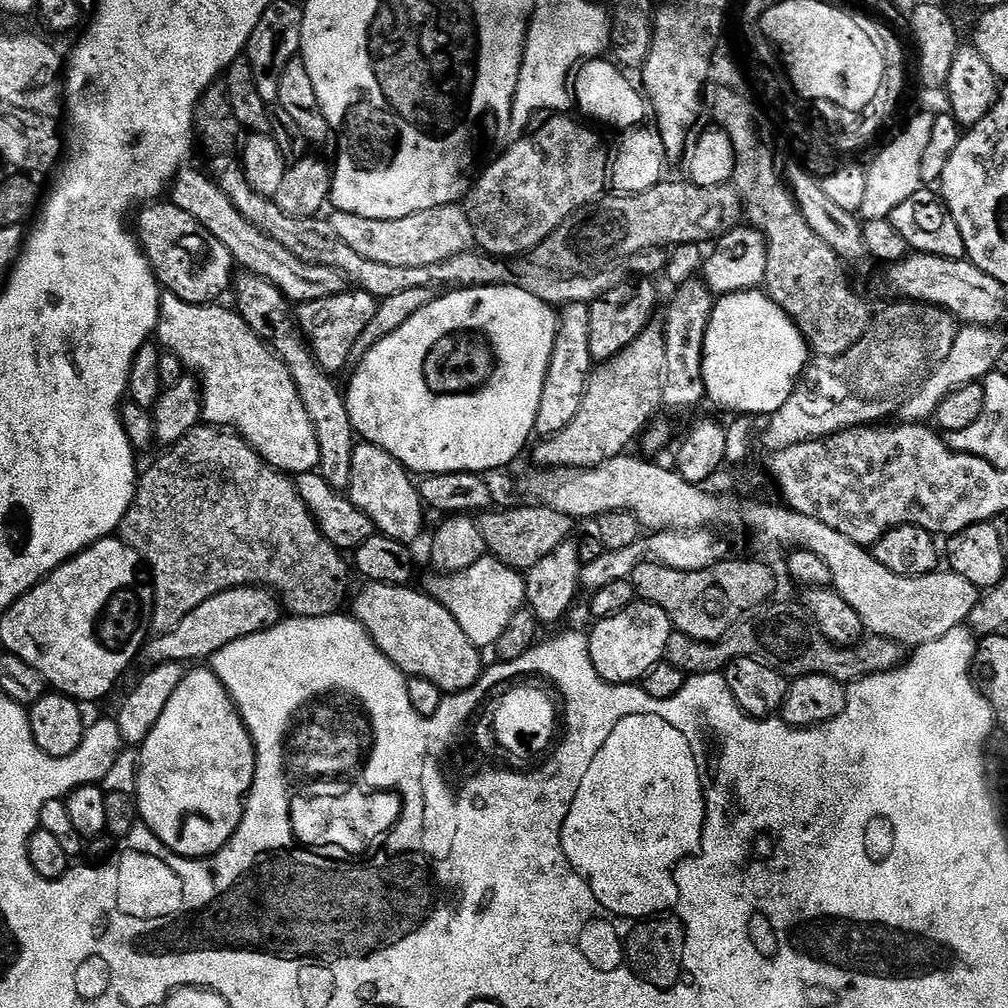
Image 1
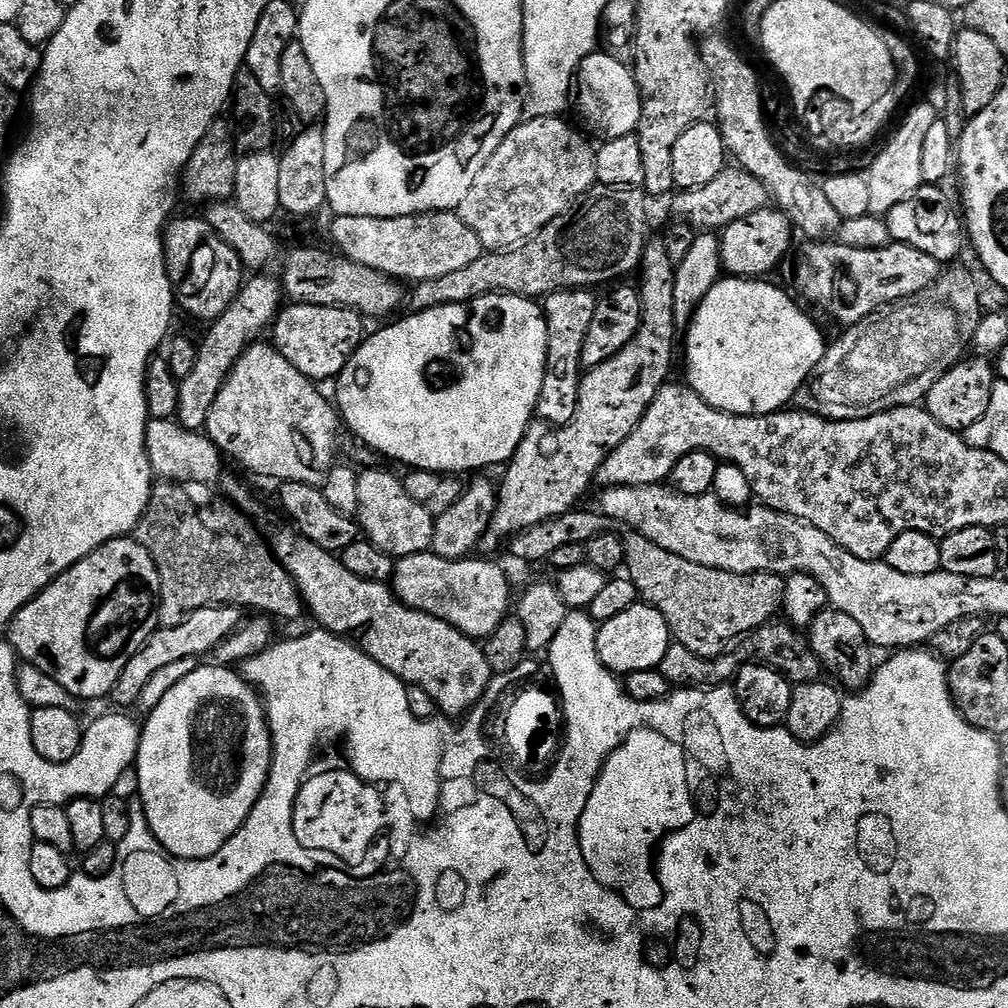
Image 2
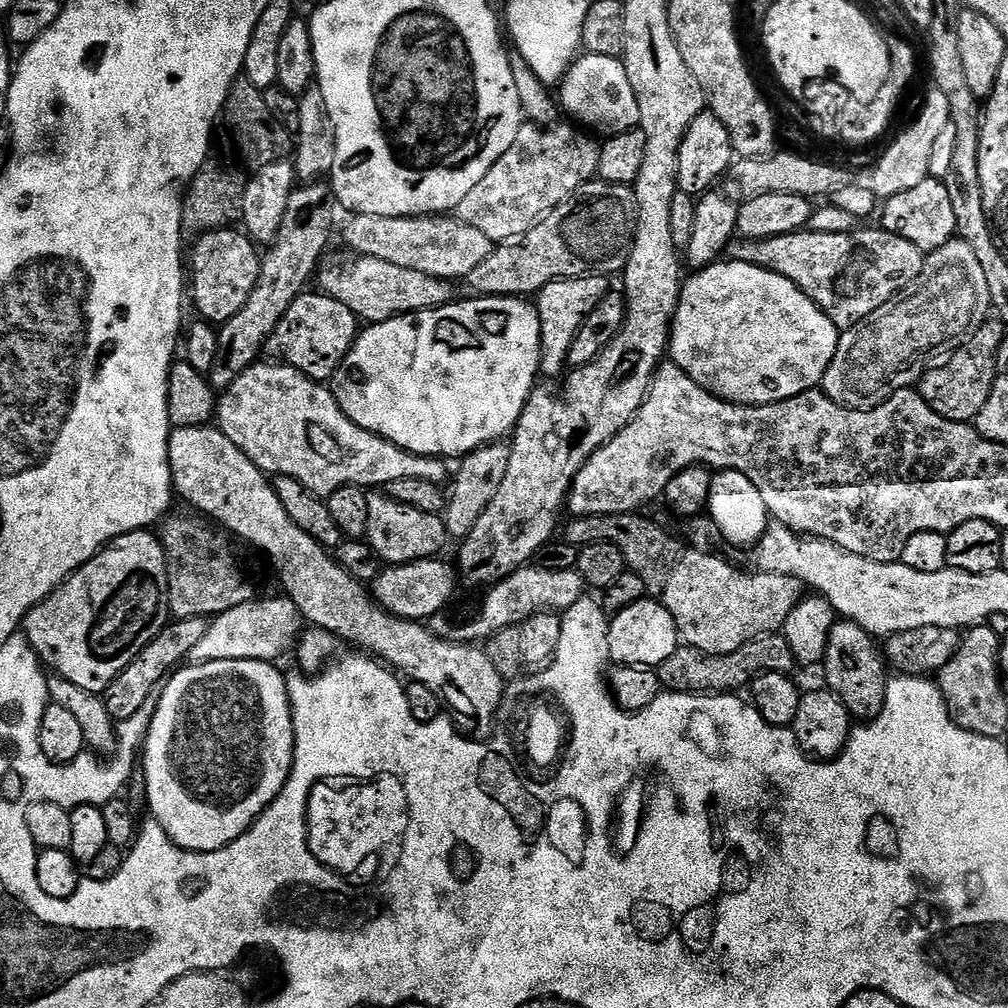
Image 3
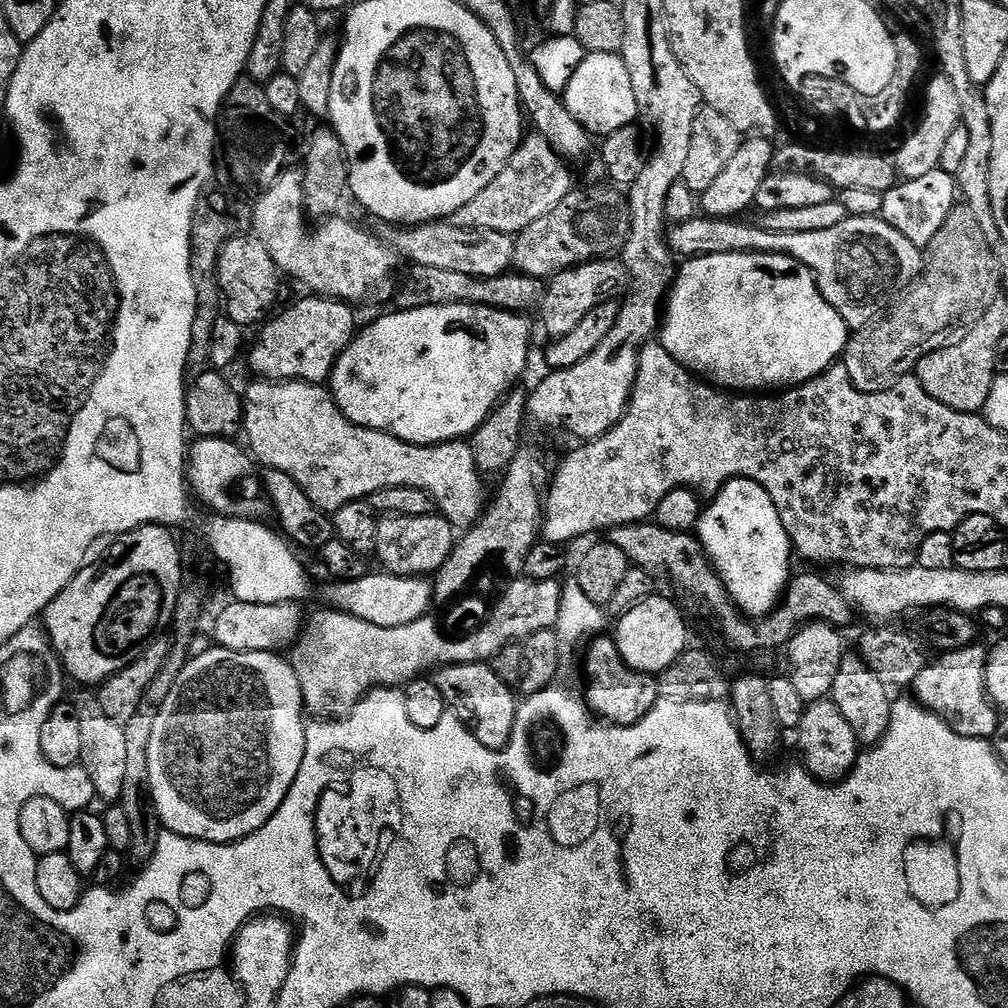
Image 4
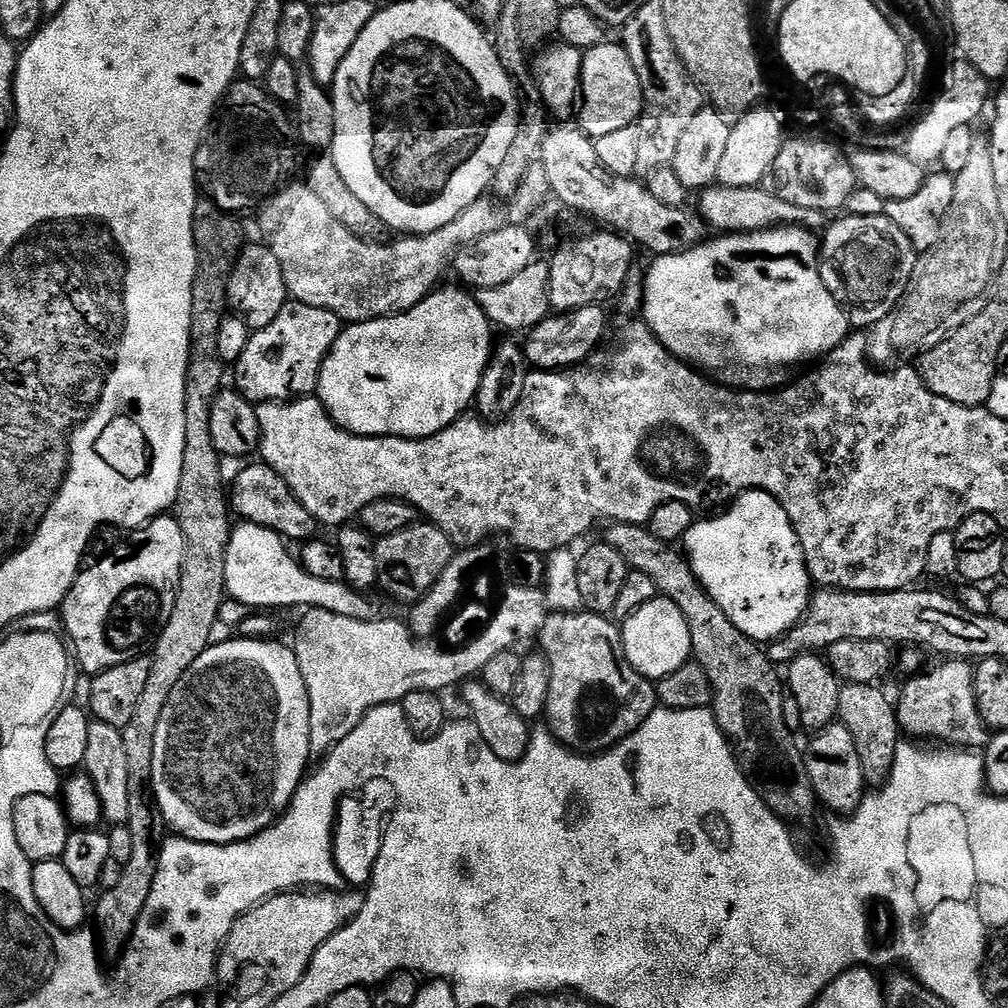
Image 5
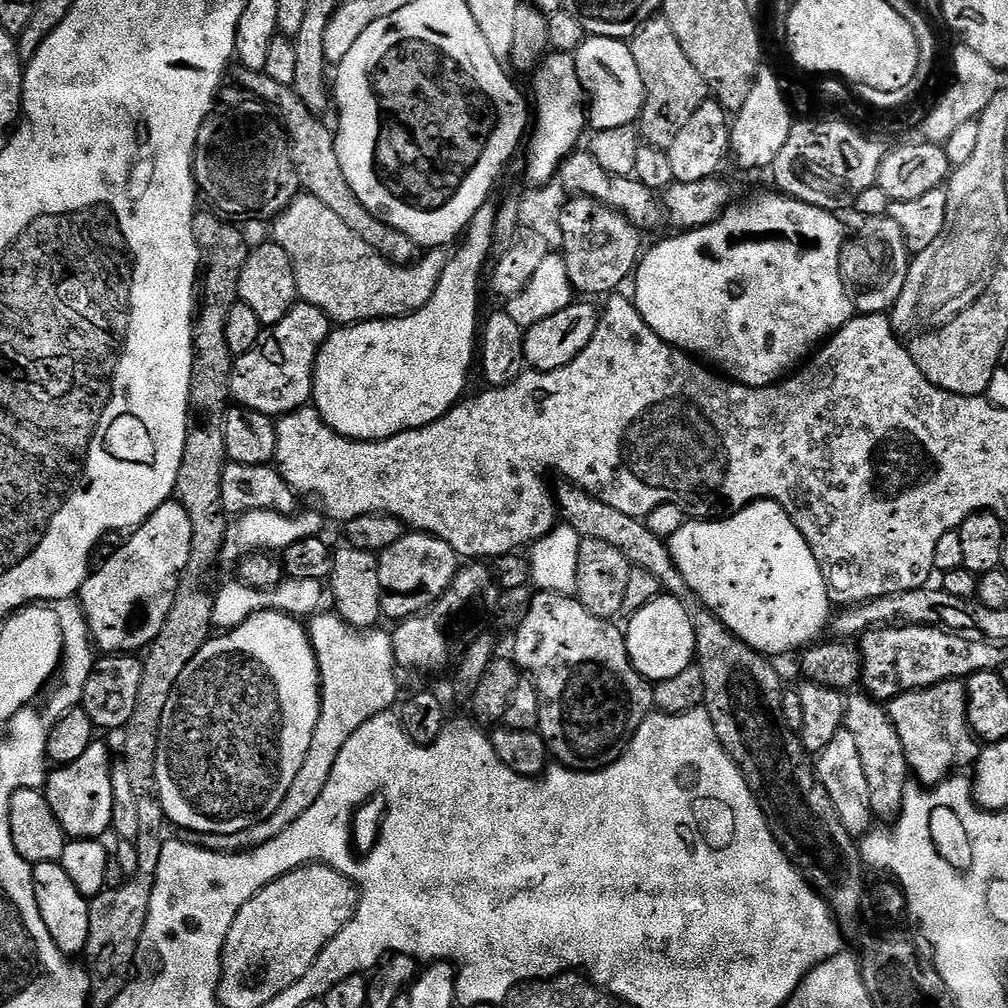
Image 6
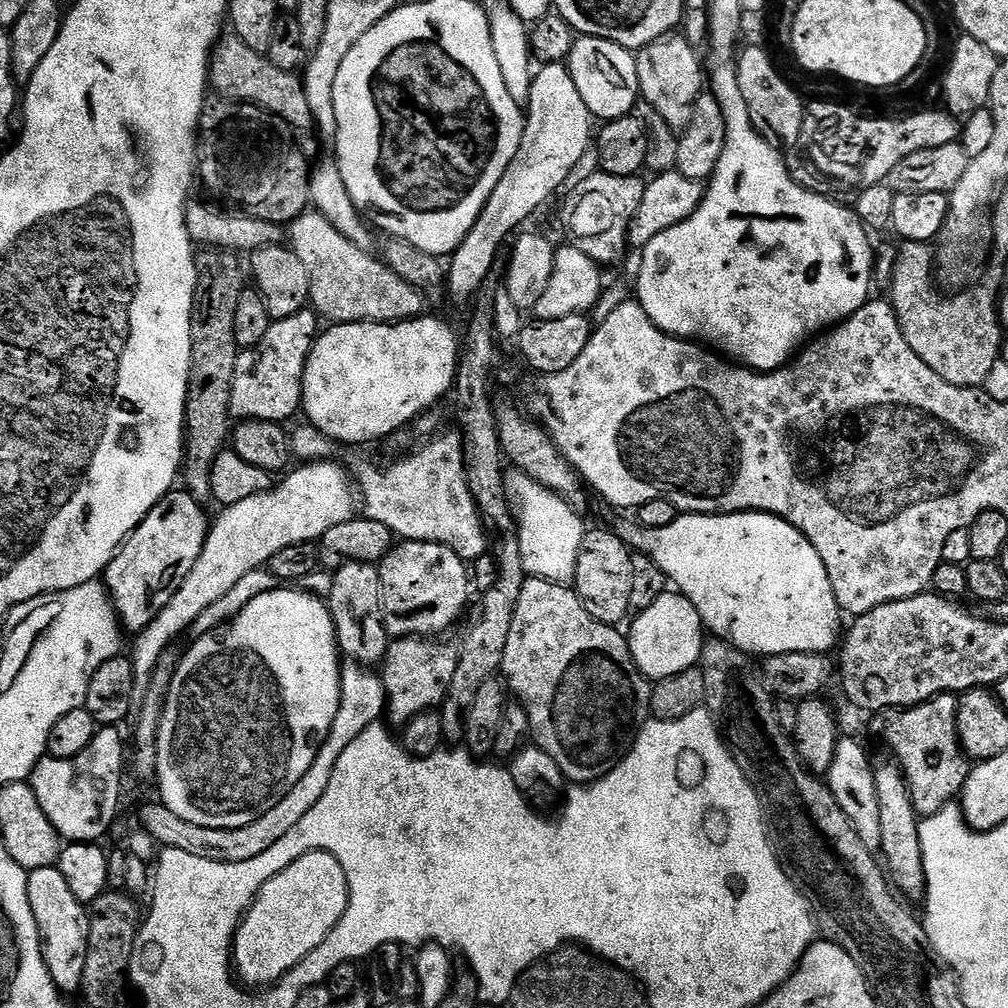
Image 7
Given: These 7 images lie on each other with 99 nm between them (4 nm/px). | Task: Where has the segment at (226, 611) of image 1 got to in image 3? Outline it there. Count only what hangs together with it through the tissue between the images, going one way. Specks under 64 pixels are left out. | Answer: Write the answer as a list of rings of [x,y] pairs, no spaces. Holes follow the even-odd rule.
[[[202,616],[185,620],[173,619],[168,623],[160,631],[158,638],[154,638],[154,642],[150,642],[150,646],[146,646],[146,650],[142,650],[142,654],[138,654],[138,658],[134,658],[134,662],[130,662],[130,666],[126,666],[126,670],[122,670],[118,678],[114,678],[114,682],[110,682],[110,686],[102,693],[110,718],[119,722],[133,717],[142,709],[154,688],[163,685],[187,661],[190,650],[194,650],[195,644],[206,635],[208,625],[209,621]]]

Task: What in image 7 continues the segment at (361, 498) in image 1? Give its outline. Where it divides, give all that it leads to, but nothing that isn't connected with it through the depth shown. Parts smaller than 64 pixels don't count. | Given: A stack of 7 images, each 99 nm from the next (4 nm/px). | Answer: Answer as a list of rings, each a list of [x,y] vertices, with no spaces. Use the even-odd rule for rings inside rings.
[[[405,540],[380,561],[384,625],[389,637],[436,638],[464,612],[470,592],[469,565],[444,544]]]

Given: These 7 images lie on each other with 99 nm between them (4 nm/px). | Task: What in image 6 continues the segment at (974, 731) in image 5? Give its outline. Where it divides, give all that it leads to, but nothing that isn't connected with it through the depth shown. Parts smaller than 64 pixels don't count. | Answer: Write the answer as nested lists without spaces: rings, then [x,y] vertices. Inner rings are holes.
[[[960,678],[944,680],[916,692],[904,692],[887,701],[888,717],[898,730],[898,738],[902,738],[902,750],[906,750],[906,762],[911,775],[915,779],[917,776],[921,785],[941,784],[957,770],[971,769],[980,757],[982,744],[968,725],[964,686],[965,681]]]

